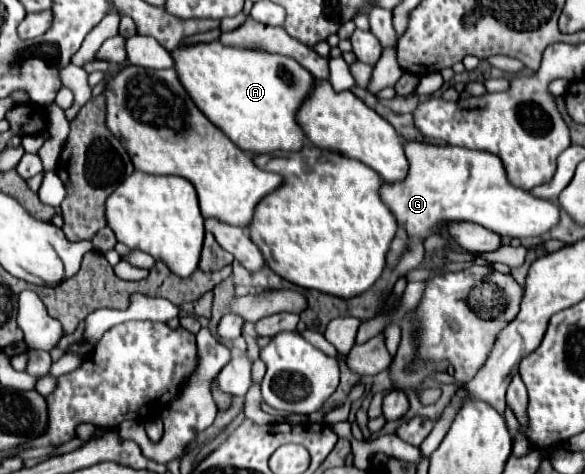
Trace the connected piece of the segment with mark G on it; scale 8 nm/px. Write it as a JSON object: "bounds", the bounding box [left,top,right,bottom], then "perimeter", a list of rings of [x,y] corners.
{"bounds":[379,140,559,286],"perimeter":[[[405,140],[403,152],[409,162],[407,176],[395,184],[383,182],[379,188],[381,200],[391,208],[393,216],[405,224],[405,232],[409,236],[409,252],[391,272],[389,286],[395,284],[401,274],[415,270],[423,262],[423,238],[439,232],[441,224],[449,220],[475,222],[499,236],[511,238],[541,236],[559,222],[557,206],[507,182],[503,162],[495,154],[417,140]]]}

